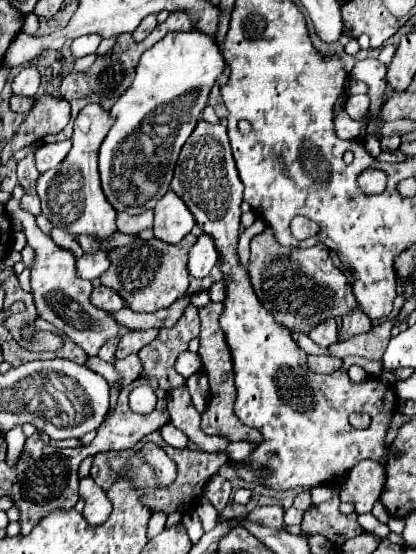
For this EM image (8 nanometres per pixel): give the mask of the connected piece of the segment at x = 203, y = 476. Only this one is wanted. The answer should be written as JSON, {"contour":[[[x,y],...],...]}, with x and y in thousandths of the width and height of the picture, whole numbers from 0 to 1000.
{"contour":[[[370,776],[370,780],[356,783],[351,791],[341,791],[341,801],[351,801],[351,798],[375,798],[375,801],[385,801],[385,805],[399,812],[399,819],[404,819],[404,823],[423,834],[423,841],[428,841],[428,863],[418,866],[418,874],[399,877],[399,881],[385,881],[385,884],[370,884],[370,888],[361,888],[361,892],[351,895],[351,906],[361,910],[361,921],[365,921],[365,924],[389,921],[389,924],[409,928],[409,924],[423,921],[433,910],[442,913],[442,921],[471,917],[476,906],[481,906],[481,899],[486,899],[486,884],[490,884],[490,874],[500,870],[500,863],[524,852],[524,845],[534,841],[534,834],[548,830],[538,819],[495,819],[495,816],[486,816],[486,812],[462,812],[462,809],[428,812],[428,809],[399,805],[399,798],[389,798],[385,776]]]}

